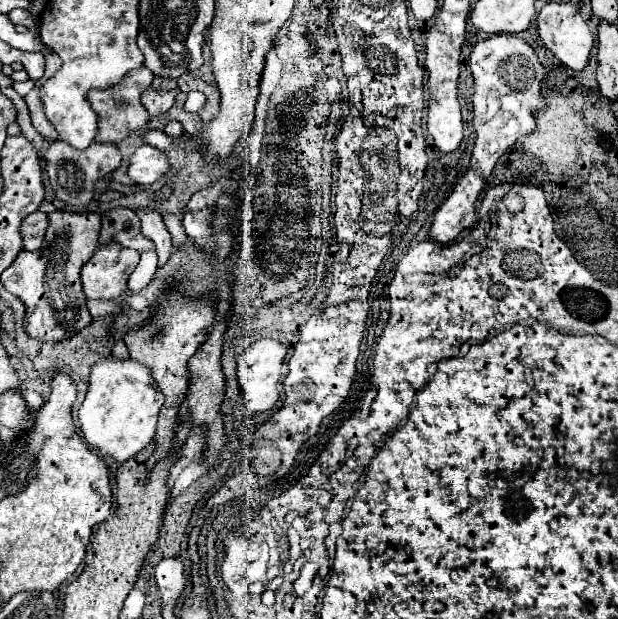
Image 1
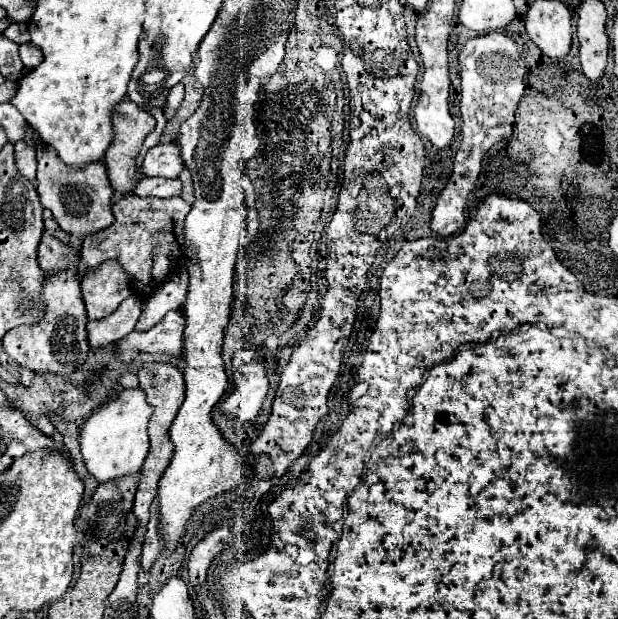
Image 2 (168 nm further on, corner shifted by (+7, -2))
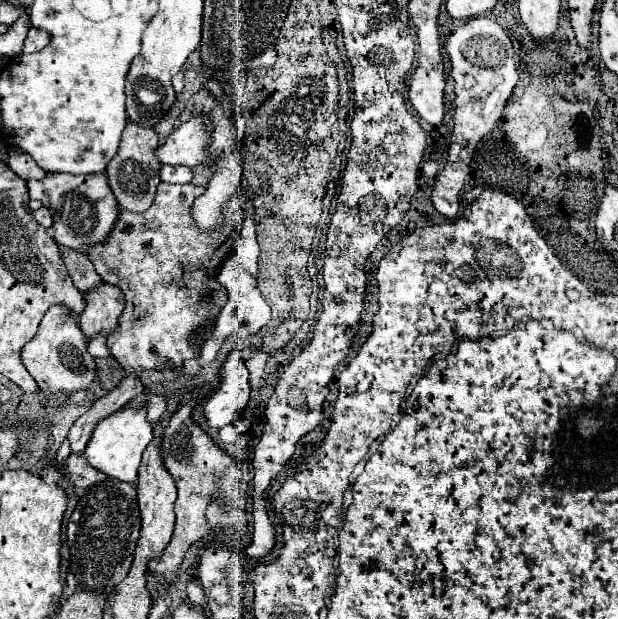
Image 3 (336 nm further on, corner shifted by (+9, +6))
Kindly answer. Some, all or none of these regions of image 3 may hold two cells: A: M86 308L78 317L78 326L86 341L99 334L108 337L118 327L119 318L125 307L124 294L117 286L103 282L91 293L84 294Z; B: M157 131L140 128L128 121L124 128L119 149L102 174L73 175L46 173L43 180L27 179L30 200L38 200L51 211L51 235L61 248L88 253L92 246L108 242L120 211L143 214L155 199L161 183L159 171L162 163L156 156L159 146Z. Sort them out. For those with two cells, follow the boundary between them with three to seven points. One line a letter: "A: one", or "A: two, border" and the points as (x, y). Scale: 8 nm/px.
A: one
B: two, border (104, 172), (108, 186), (120, 210)

